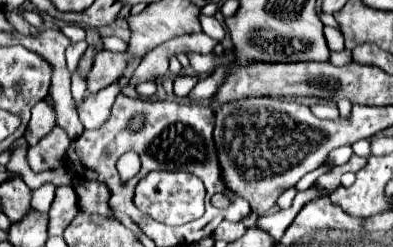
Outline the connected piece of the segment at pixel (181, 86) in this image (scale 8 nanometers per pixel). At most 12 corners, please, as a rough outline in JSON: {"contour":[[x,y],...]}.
{"contour":[[179,75],[173,84],[177,96],[187,96],[197,84],[192,76]]}

